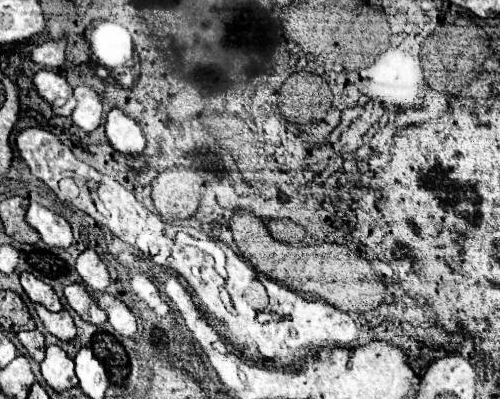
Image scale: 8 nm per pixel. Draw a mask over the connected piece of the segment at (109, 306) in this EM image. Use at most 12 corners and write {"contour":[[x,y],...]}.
{"contour":[[101,294],[99,306],[123,336],[137,332],[135,314],[113,294]]}

